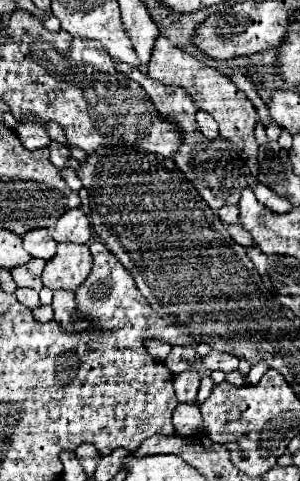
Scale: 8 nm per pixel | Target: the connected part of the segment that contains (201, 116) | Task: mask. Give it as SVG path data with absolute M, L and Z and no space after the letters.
M197 111L197 123L199 123L199 129L201 129L201 133L203 133L205 137L209 137L209 139L219 137L215 119L213 119L207 111Z

